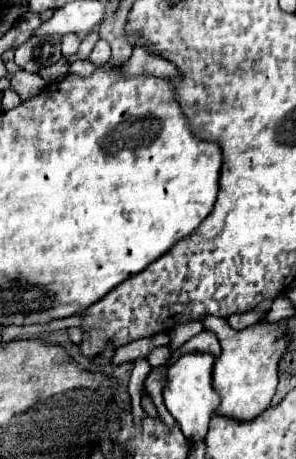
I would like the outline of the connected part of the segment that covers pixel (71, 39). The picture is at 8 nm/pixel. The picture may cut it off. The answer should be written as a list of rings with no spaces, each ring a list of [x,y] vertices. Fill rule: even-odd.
[[[65,34],[65,36],[63,36],[63,54],[65,54],[65,56],[75,54],[77,48],[79,48],[79,44],[81,44],[81,40],[79,40],[77,34]]]

